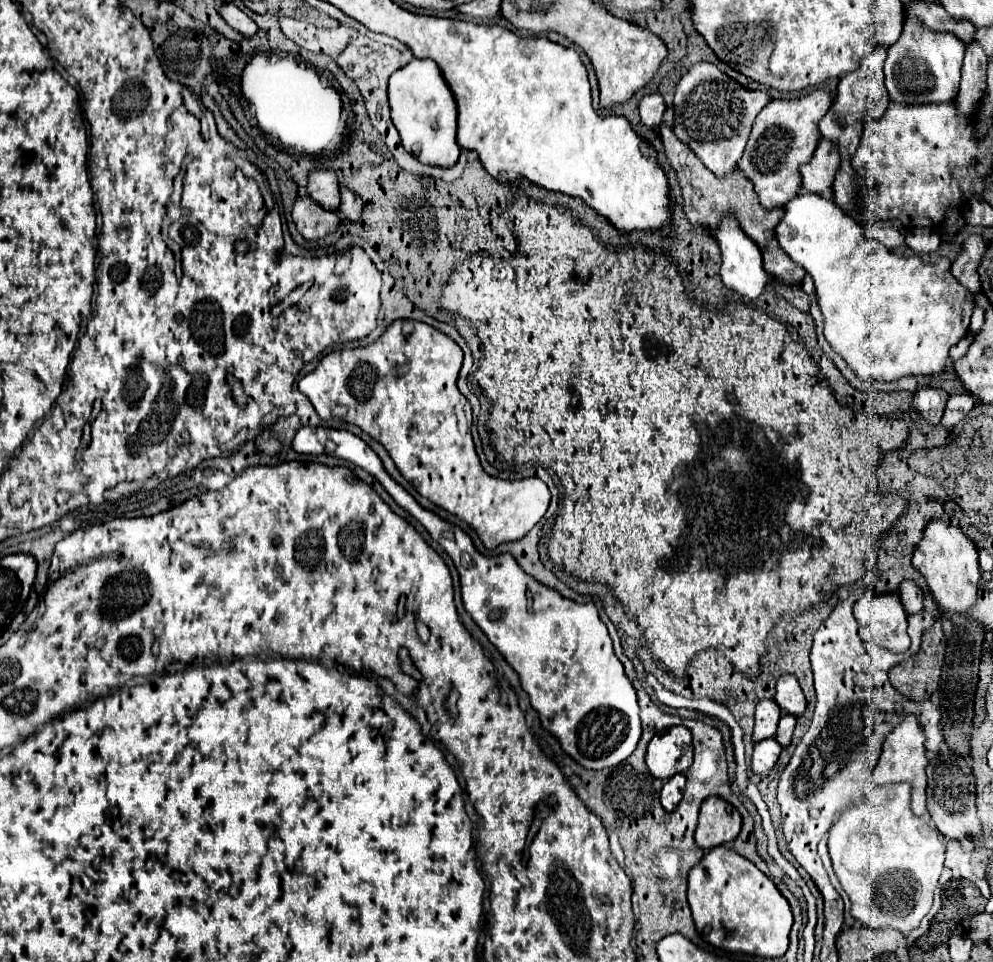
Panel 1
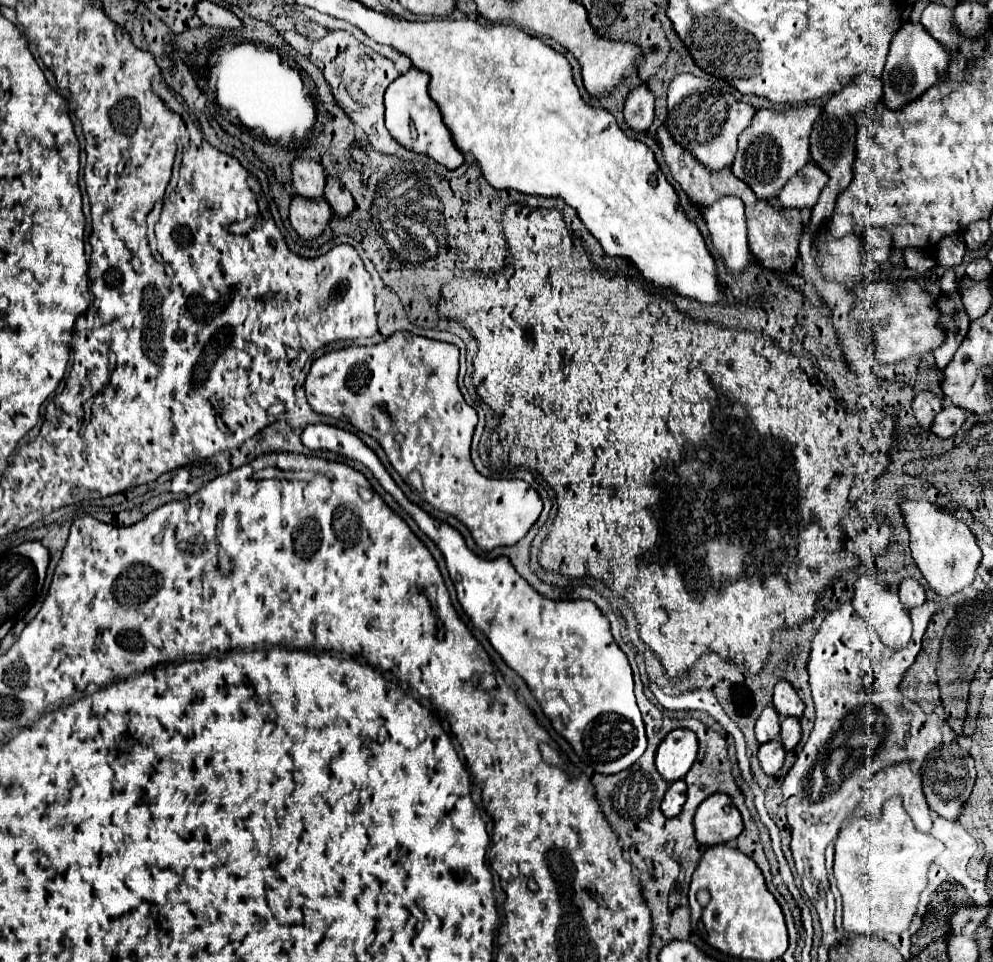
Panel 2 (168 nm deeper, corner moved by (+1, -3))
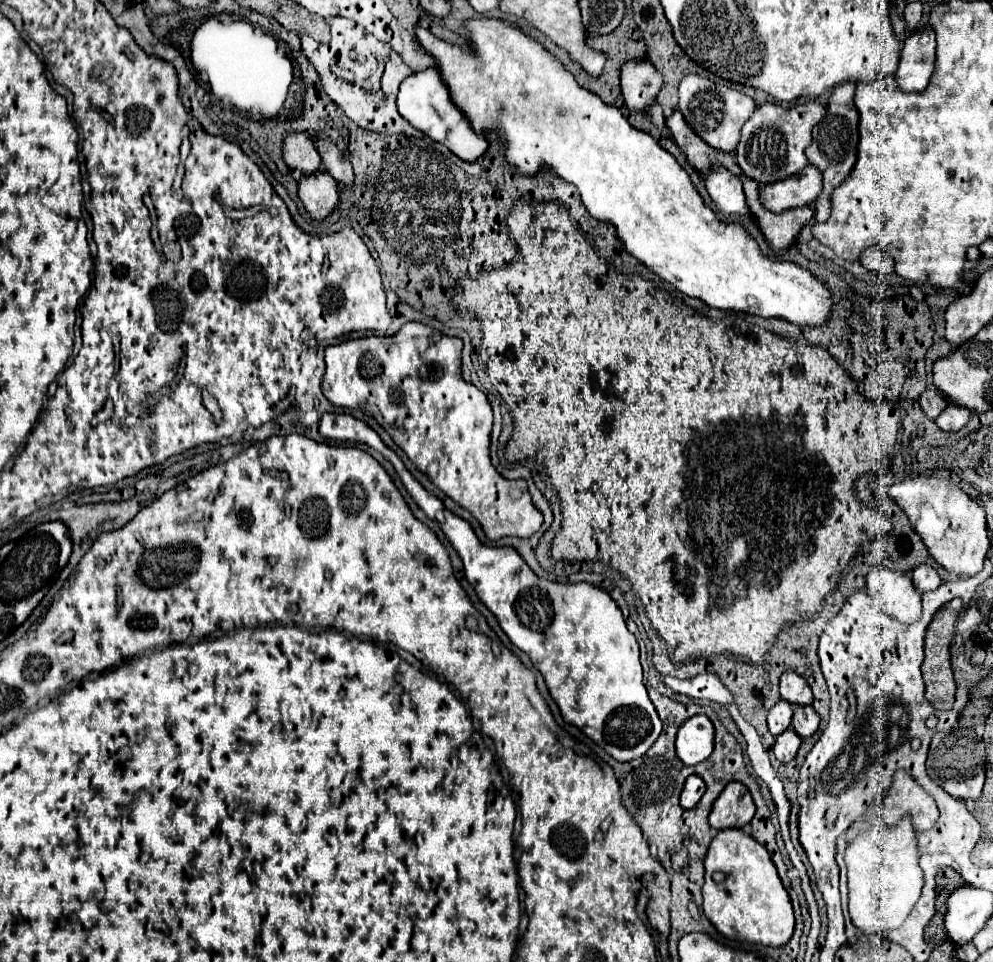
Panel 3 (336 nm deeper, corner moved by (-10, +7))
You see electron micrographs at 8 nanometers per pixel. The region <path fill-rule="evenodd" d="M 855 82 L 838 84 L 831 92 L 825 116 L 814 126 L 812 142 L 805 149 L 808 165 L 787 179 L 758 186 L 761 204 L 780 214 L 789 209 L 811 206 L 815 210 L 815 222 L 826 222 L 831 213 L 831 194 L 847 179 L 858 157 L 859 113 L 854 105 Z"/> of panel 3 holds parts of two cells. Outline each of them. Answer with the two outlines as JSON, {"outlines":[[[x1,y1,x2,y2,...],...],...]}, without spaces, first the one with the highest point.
{"outlines":[[[855,82,838,84,831,92,825,116,814,126,812,142,805,149,809,165,821,171,822,187,813,204,815,222,826,222,831,213,831,194,847,179,858,157,859,113,854,105]],[[808,164,800,173,787,179,758,186,758,194,768,211,780,214,797,207,812,207,822,186,821,171]]]}

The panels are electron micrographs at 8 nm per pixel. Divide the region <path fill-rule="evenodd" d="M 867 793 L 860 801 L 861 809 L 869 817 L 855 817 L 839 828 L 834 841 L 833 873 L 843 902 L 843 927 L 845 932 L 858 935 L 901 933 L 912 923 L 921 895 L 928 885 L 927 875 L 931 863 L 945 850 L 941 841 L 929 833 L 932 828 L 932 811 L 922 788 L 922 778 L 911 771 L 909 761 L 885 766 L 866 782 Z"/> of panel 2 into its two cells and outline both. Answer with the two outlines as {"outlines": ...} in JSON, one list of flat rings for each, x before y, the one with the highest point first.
{"outlines":[[[909,761,885,766,885,768,880,769,878,773,873,774,866,784,869,785,867,787,867,793,865,793,864,798,860,801,860,805,861,809,863,809,869,817,879,817,885,801,890,799,890,797,900,796,902,797,903,808,913,820,913,824,915,824,916,829,922,833,930,831,932,828,932,811,927,804,926,797,923,792,922,778,911,771,911,764]],[[893,796,883,804,881,815,877,818,855,817,839,828,834,841,833,873,843,902,843,927,845,932,858,935,877,933,901,933,912,923,919,906,921,895,928,885,927,875,931,863,945,850,941,841,929,833,916,829,913,820,903,808,902,797]]]}

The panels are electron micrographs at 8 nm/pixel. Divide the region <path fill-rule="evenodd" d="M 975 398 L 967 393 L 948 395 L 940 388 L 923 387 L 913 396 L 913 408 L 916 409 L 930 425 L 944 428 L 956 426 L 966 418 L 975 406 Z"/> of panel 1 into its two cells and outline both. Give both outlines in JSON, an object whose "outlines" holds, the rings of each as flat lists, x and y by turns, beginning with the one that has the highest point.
{"outlines":[[[923,387,913,396,913,408,916,409,930,425,940,425,949,395,940,388]],[[967,393,959,395,949,395,944,415,941,418,940,425,944,428,956,426,960,420,966,418,975,406,975,398]]]}

